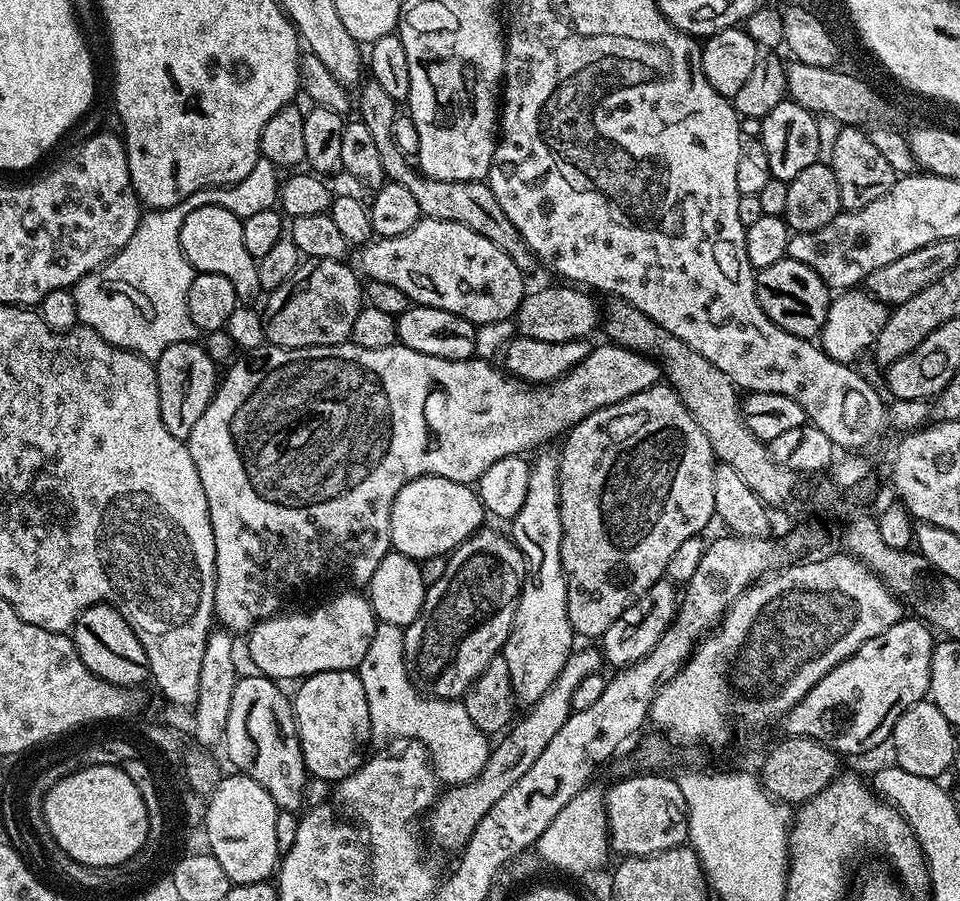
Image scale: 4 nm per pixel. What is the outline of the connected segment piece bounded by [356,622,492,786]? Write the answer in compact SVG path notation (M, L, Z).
M378 622L370 647L356 670L366 693L373 739L417 739L429 752L429 761L443 785L472 781L489 760L492 749L489 735L471 721L463 701L427 697L413 686L406 674L404 650L403 629L392 623Z

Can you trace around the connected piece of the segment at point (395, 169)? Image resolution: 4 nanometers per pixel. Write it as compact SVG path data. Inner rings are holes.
M371 78L365 79L359 85L358 92L360 92L358 118L370 129L370 134L378 146L378 155L382 158L382 170L385 177L393 184L406 186L406 190L414 194L421 217L470 226L474 234L482 234L482 238L494 242L494 246L498 246L498 250L502 250L502 254L506 254L506 258L510 258L510 262L514 262L514 266L518 266L521 272L531 273L531 268L537 267L538 264L536 255L530 250L530 246L526 246L514 222L506 218L506 210L498 206L498 198L494 198L494 190L490 190L488 183L484 180L435 180L425 176L423 172L413 167L409 157L399 149L392 133L398 115L398 109L396 109L398 101L390 98L390 94L386 94L386 90L378 86L378 82Z

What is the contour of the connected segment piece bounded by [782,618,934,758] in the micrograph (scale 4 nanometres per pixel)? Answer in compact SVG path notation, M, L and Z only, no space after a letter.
M902 618L890 630L870 638L848 660L843 660L834 670L830 670L814 687L793 706L782 721L788 736L805 736L839 754L860 756L863 752L872 752L879 744L889 743L892 731L898 718L915 703L928 696L930 669L932 669L932 650L934 632L929 625L919 618Z

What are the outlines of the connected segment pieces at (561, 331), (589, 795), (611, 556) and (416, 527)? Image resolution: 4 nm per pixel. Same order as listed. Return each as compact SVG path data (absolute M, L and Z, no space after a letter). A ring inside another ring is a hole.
M580 286L564 287L568 288L540 288L537 292L529 291L516 311L515 331L538 342L570 342L591 337L591 332L595 328L597 331L602 320L598 300L597 304L595 300L597 297Z
M589 786L574 794L574 798L570 798L570 802L566 802L566 806L558 810L554 822L546 826L546 830L534 845L545 865L548 863L560 872L588 872L610 856L608 815L604 809L605 795L603 787L600 789Z
M658 382L653 388L648 388L644 392L639 392L633 396L627 396L622 402L606 406L602 410L594 410L582 422L578 422L569 428L563 437L564 445L558 451L560 469L558 470L558 486L560 487L560 517L562 518L562 570L566 578L566 614L570 618L570 626L577 637L596 636L603 637L604 631L621 616L626 609L654 582L665 579L668 571L668 563L671 556L686 542L686 538L694 538L703 533L703 528L707 526L716 516L714 506L714 474L718 467L718 461L714 450L710 444L710 438L702 432L702 426L694 422L690 410L682 402L682 398L667 382Z
M419 476L406 482L406 486L402 486L402 490L398 490L394 498L394 506L390 510L392 548L417 562L435 556L447 557L448 553L453 552L458 545L480 531L485 523L484 519L486 519L484 506L480 503L479 495L469 485L450 482L450 478L441 476Z

